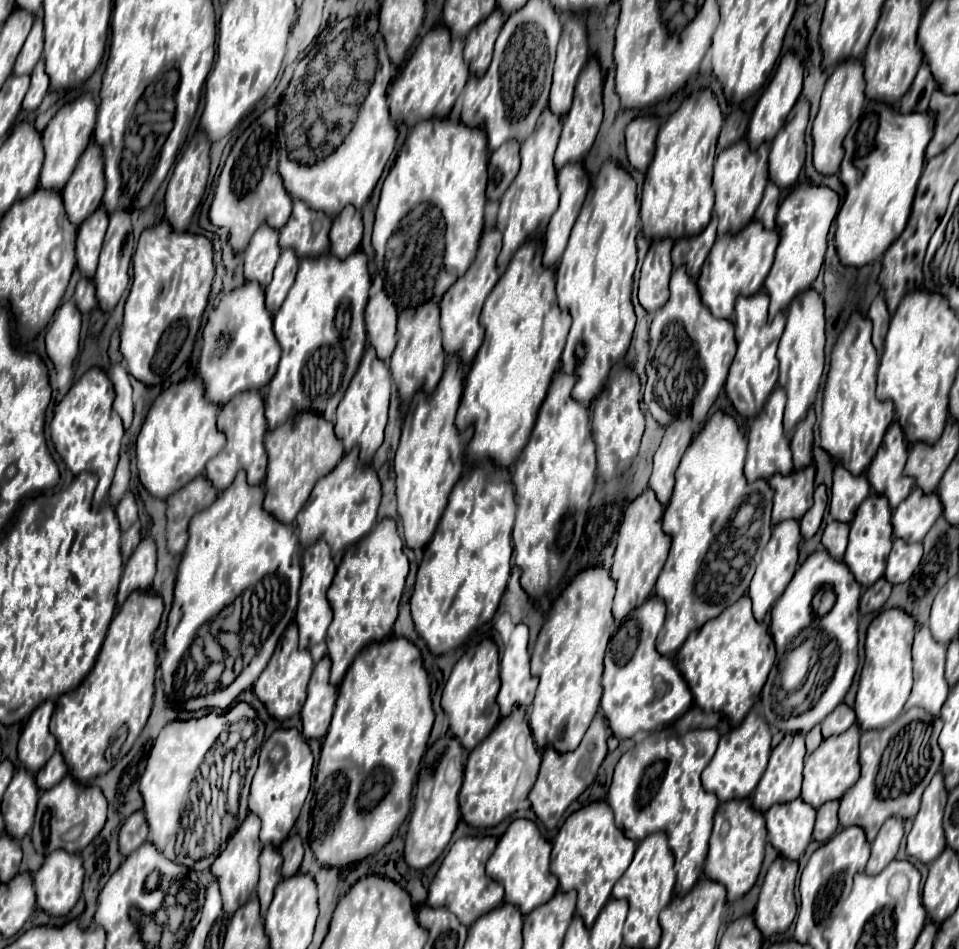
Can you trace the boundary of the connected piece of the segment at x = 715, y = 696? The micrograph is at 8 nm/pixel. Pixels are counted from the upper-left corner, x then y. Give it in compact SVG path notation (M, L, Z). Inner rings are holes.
M744 594L740 600L724 608L720 616L708 620L700 630L694 630L676 652L674 662L702 710L722 712L732 724L740 724L760 698L760 690L774 658L776 648L772 634L764 622L754 618L752 600Z

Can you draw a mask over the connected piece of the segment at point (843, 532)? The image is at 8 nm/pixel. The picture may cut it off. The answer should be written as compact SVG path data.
M832 520L826 524L822 532L822 544L832 556L836 556L836 560L842 560L844 556L844 550L848 544L848 530L850 530L850 524Z

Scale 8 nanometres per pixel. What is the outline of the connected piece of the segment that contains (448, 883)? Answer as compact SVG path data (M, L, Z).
M464 836L460 840L456 840L448 854L442 860L442 866L438 868L430 890L428 890L428 898L426 904L428 906L444 906L450 912L454 912L458 916L458 920L464 926L470 926L478 914L474 912L474 904L480 898L480 894L486 890L488 884L488 876L486 876L486 860L492 856L496 848L496 838L494 836Z

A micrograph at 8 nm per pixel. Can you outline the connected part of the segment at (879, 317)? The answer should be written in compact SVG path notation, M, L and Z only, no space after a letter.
M882 290L874 298L874 302L870 304L868 318L872 320L872 344L880 352L880 348L884 346L884 332L888 332L888 320L890 320L890 312L886 308Z

